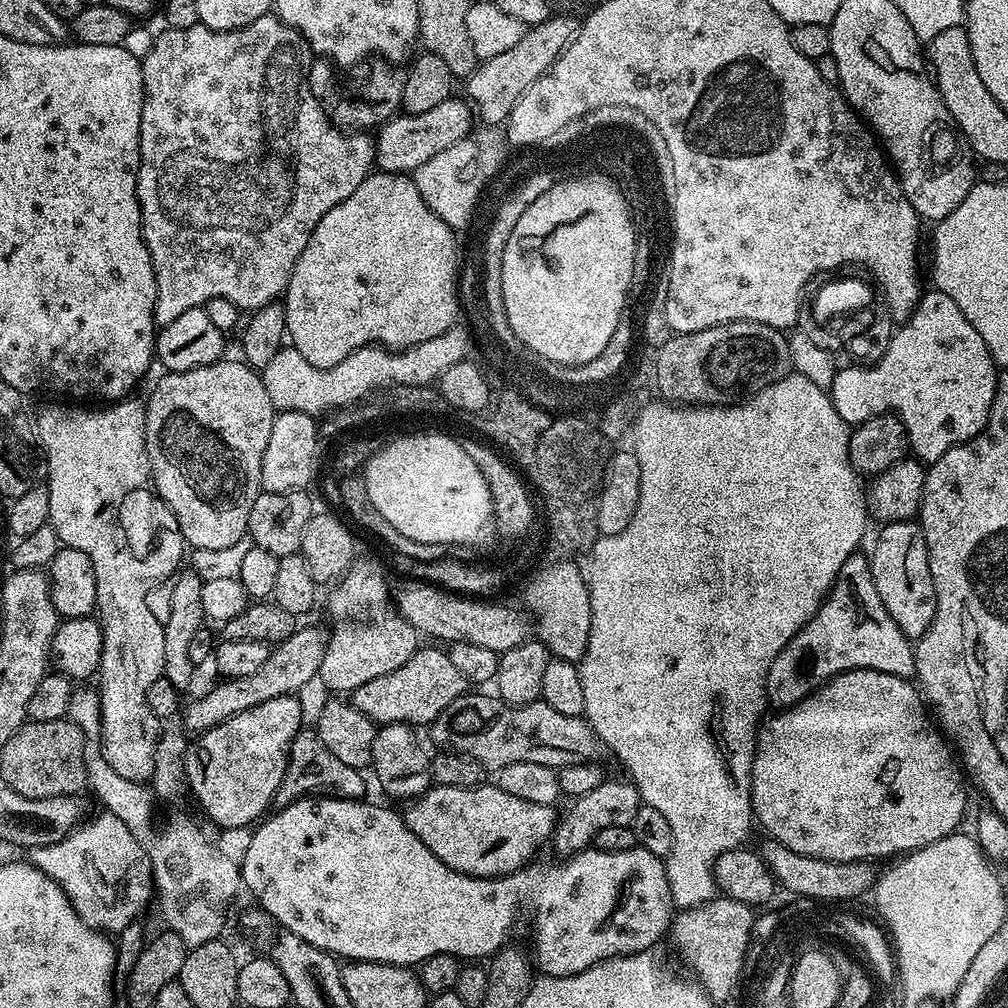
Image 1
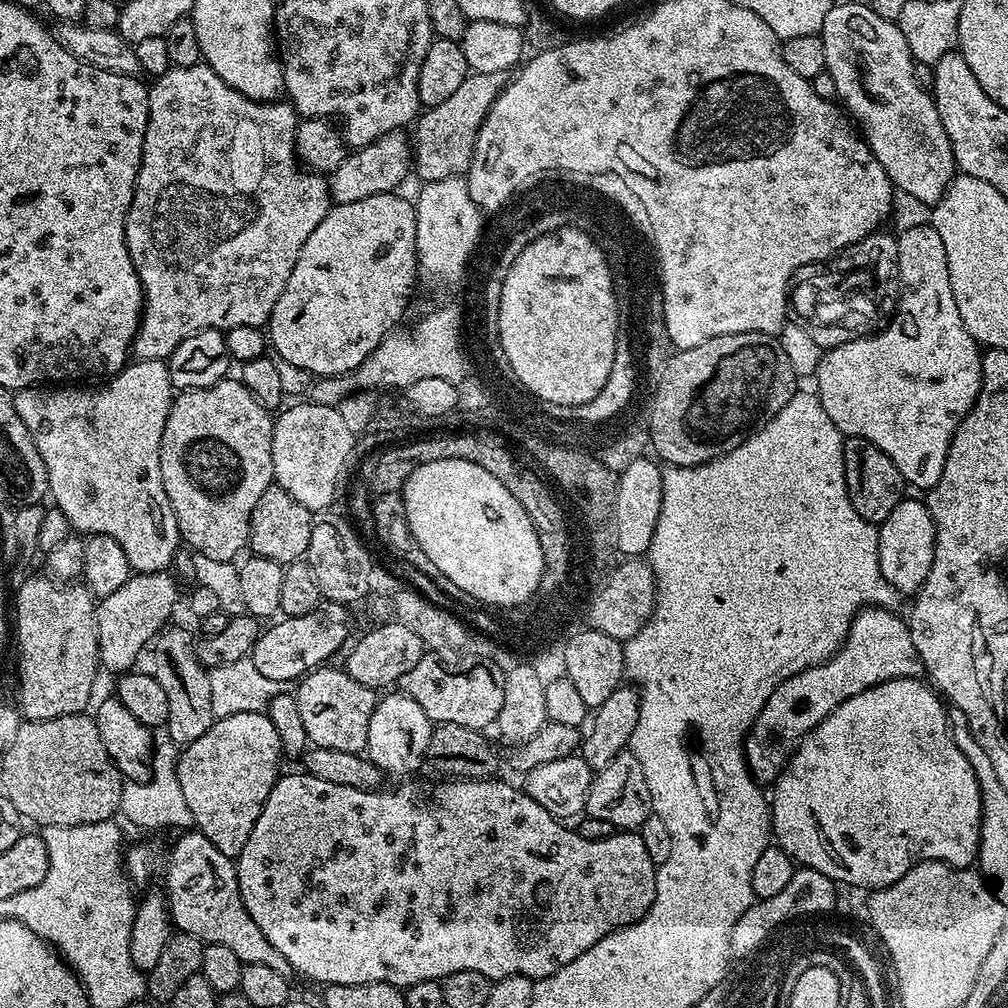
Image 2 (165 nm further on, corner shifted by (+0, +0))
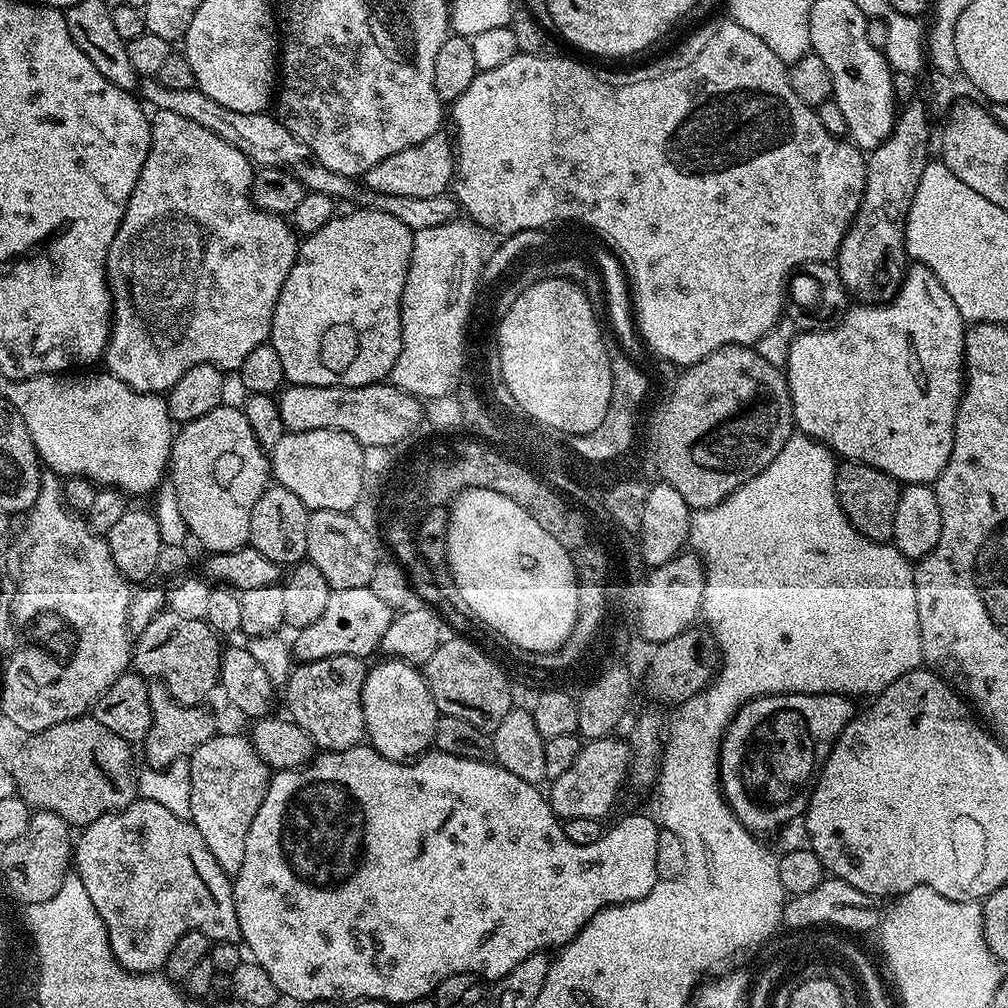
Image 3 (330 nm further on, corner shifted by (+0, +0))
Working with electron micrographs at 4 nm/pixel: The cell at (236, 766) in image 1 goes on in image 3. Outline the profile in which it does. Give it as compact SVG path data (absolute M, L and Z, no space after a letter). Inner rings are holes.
M217 734L210 742L202 742L189 759L190 817L193 826L202 834L206 850L214 856L214 862L222 870L235 874L242 870L242 858L246 858L246 834L250 834L250 822L266 798L270 769L256 752L251 739L244 736Z

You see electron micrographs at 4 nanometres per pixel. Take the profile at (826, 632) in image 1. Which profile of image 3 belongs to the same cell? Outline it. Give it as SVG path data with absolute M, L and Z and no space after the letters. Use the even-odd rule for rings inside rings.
M783 692L781 696L759 696L736 711L736 717L728 723L724 739L720 742L720 791L728 809L744 828L753 834L772 832L791 820L799 821L803 817L820 767L826 762L844 727L858 711L857 705L852 704L855 704L853 697L838 692Z

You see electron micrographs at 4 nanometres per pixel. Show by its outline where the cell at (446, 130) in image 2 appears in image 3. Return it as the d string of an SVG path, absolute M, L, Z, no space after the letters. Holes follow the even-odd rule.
M443 131L436 132L426 138L426 142L418 142L418 146L398 150L398 154L390 154L390 158L382 158L378 166L370 166L370 170L364 173L363 187L377 196L406 194L406 198L434 198L445 195L454 184L456 154L453 141L444 135Z

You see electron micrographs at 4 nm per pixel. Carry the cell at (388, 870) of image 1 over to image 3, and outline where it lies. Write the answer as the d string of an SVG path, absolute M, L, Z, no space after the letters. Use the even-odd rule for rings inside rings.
M361 742L354 745L352 749L342 750L341 752L321 751L319 755L308 761L303 768L291 768L285 772L277 771L269 779L266 798L262 798L262 806L258 806L258 814L254 814L254 822L250 822L250 834L246 834L246 858L242 858L242 870L234 874L232 880L232 897L234 898L234 910L238 916L238 926L240 927L240 940L255 963L266 970L270 976L270 982L278 989L281 997L289 996L292 1000L301 1000L304 1004L312 1004L315 1000L385 1000L390 1006L403 1006L406 1002L414 1002L431 997L436 988L446 978L454 974L470 972L473 976L479 976L488 982L497 982L504 976L510 974L516 966L524 959L530 958L536 953L543 953L545 950L559 950L568 944L577 936L581 930L589 924L603 908L613 908L615 904L629 904L635 900L646 898L650 890L658 883L656 871L657 851L658 851L658 834L661 829L648 816L624 816L612 829L605 831L598 838L598 842L589 844L575 844L566 838L563 823L558 819L556 811L553 810L549 797L540 793L541 789L530 782L522 782L522 778L510 774L502 765L495 762L485 762L483 760L471 760L470 758L458 758L454 754L437 752L429 750L419 758L411 762L397 762L387 760L382 754L378 754L376 749L367 743Z

